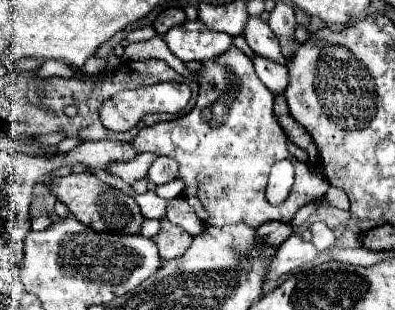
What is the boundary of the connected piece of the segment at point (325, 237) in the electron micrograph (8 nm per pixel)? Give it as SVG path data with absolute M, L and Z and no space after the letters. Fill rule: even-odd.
M311 223L309 225L309 231L311 231L311 235L313 235L313 245L319 249L319 251L323 251L323 249L327 249L327 247L331 247L333 243L335 243L335 235L333 235L333 231L325 225L325 223Z

